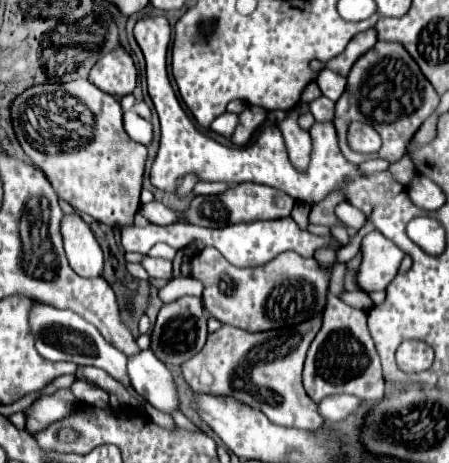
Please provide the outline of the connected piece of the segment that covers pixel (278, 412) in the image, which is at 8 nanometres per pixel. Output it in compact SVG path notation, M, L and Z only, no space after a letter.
M317 313L299 325L261 333L249 333L239 327L223 325L219 331L209 333L201 353L189 359L187 365L181 365L183 377L195 393L233 397L263 411L277 425L319 429L325 419L319 415L317 403L307 397L301 383L301 371L307 349L321 329L321 319L323 313Z

